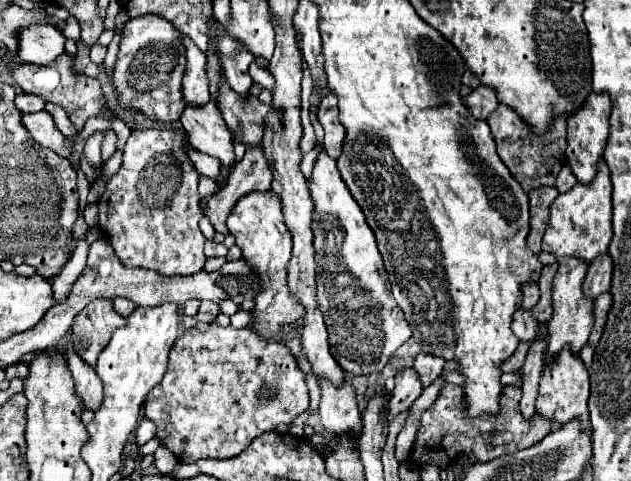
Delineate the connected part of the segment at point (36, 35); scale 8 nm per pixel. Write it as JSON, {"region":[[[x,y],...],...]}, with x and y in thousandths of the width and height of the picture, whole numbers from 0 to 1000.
{"region":[[[43,52],[27,64],[30,98],[27,119],[36,131],[55,131],[55,135],[78,135],[100,110],[103,77],[97,64],[84,52]]]}

